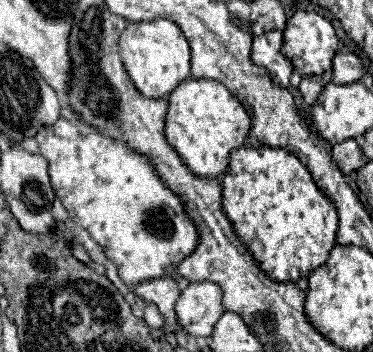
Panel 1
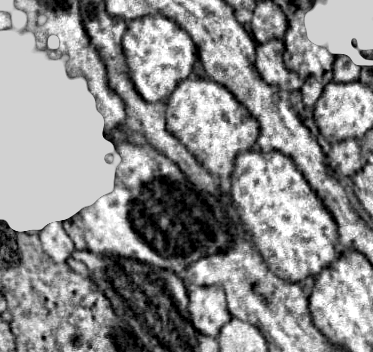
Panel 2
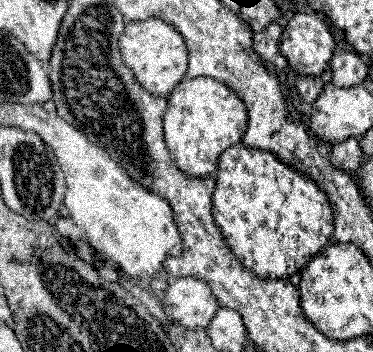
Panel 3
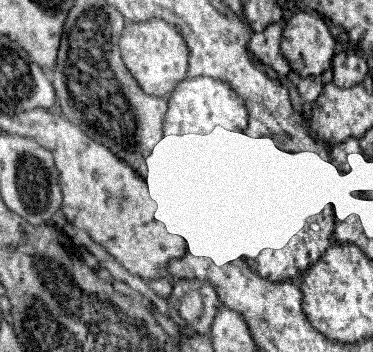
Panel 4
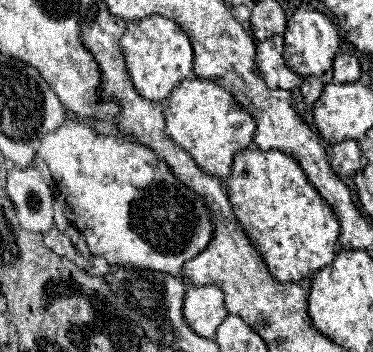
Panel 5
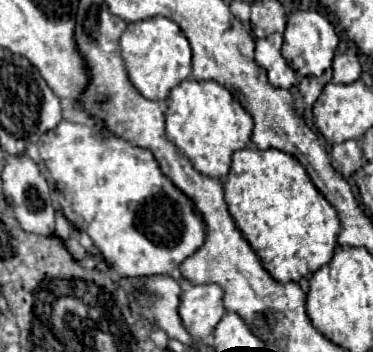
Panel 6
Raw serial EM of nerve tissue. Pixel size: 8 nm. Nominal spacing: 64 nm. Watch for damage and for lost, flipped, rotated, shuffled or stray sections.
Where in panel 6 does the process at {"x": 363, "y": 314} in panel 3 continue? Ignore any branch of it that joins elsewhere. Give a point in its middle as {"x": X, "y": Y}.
{"x": 349, "y": 302}

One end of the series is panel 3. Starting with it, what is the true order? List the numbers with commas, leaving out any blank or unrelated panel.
3, 4, 1, 6, 5, 2

